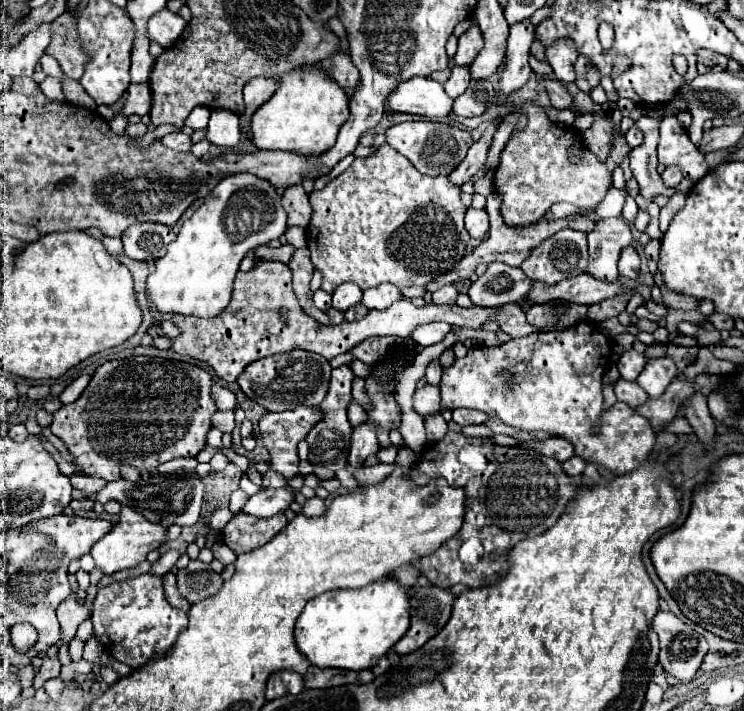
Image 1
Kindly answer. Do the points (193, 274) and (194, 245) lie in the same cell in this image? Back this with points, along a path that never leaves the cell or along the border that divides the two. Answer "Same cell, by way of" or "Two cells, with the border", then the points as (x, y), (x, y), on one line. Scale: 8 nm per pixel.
Same cell, by way of (194, 261)

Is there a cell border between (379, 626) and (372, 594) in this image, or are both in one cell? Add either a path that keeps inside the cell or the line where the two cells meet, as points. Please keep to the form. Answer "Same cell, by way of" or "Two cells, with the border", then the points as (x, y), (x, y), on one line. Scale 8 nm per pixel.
Same cell, by way of (375, 610)

